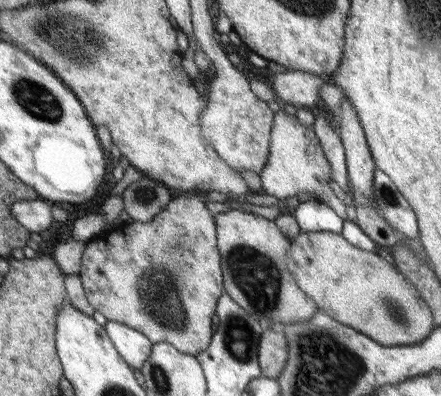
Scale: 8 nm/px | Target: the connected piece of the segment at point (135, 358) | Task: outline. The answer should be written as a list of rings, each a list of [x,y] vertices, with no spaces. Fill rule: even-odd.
[[[107,321],[104,327],[121,357],[129,366],[141,370],[152,352],[153,343],[150,339],[141,331],[126,326],[124,322]]]

